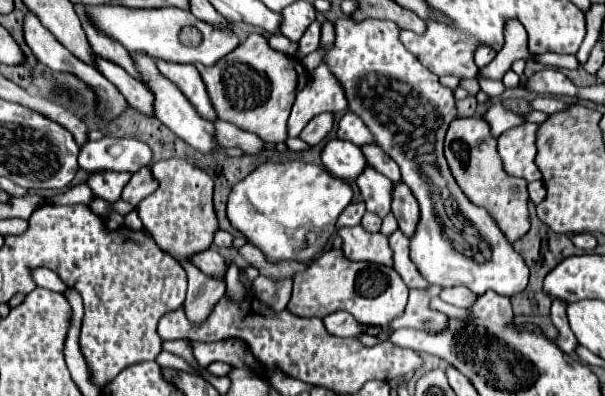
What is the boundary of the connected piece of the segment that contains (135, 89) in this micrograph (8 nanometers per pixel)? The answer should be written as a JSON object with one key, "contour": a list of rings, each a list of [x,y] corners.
{"contour":[[[97,54],[93,58],[95,58],[95,68],[117,86],[117,90],[125,96],[129,106],[137,108],[143,114],[153,114],[153,96],[149,96],[149,90],[137,78],[129,76],[121,66]]]}

